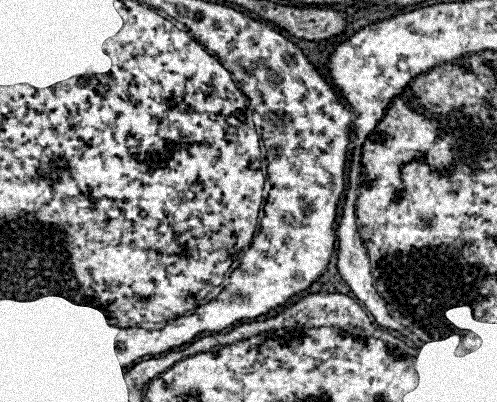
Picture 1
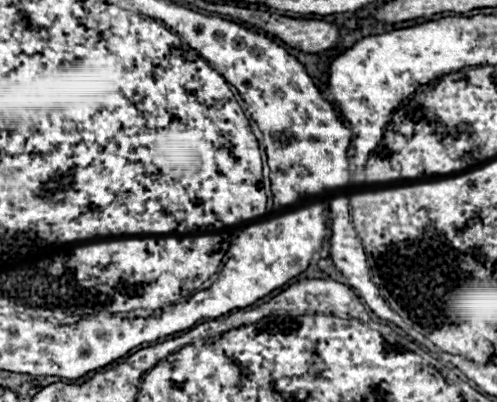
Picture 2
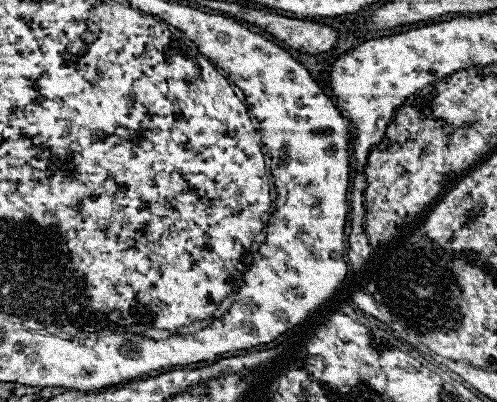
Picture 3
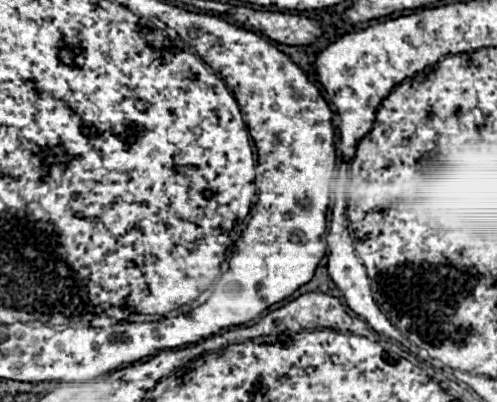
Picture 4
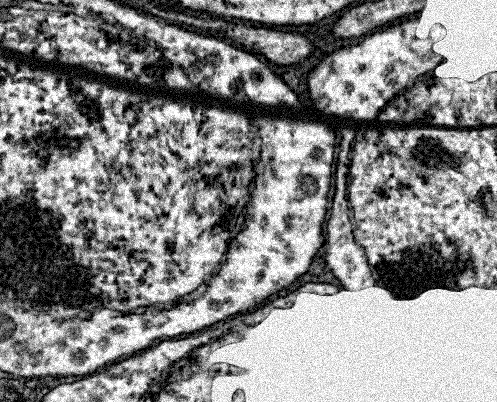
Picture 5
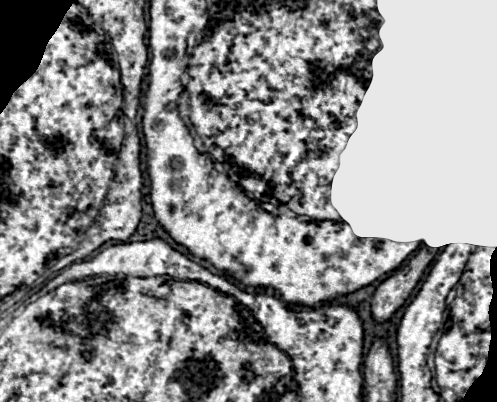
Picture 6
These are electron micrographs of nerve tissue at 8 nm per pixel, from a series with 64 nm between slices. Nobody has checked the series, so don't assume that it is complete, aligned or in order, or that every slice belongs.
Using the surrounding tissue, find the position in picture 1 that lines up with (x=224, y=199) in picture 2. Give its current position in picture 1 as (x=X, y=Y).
(x=220, y=185)

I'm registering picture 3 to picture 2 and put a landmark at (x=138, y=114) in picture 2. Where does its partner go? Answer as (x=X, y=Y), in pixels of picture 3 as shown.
(x=140, y=107)

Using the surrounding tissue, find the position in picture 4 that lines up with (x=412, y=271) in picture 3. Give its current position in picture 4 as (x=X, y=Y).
(x=426, y=286)

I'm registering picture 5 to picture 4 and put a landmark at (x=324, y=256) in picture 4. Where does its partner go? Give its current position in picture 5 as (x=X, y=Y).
(x=326, y=244)

